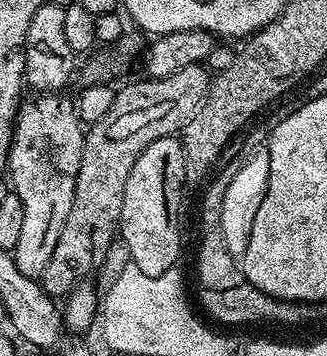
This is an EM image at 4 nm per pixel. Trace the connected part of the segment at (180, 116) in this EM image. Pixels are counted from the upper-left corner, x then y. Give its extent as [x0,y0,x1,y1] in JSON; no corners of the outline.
[41,64,209,298]

